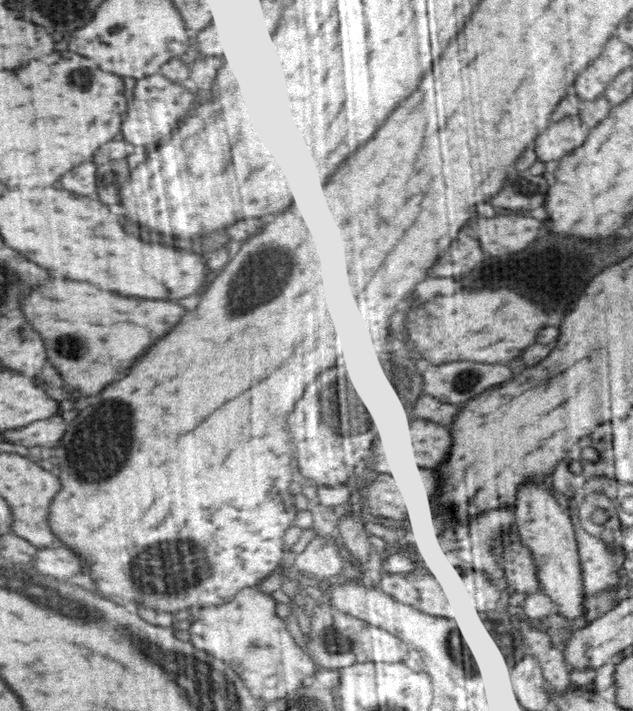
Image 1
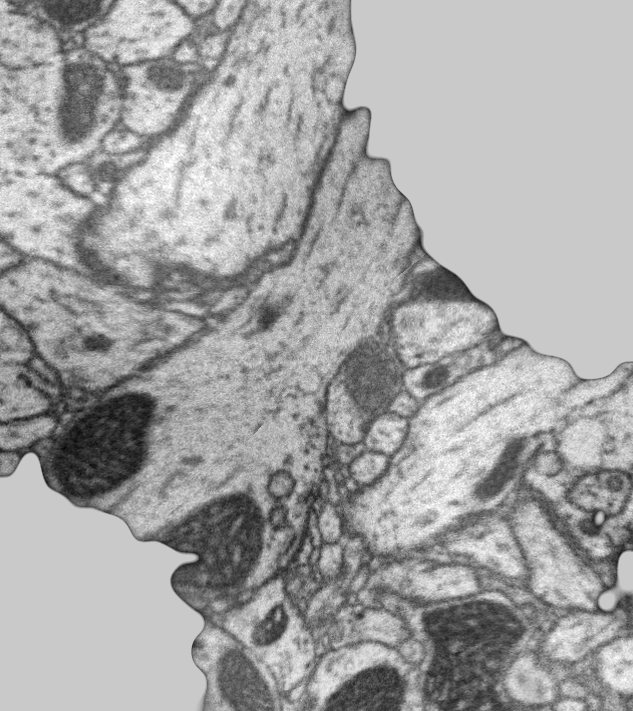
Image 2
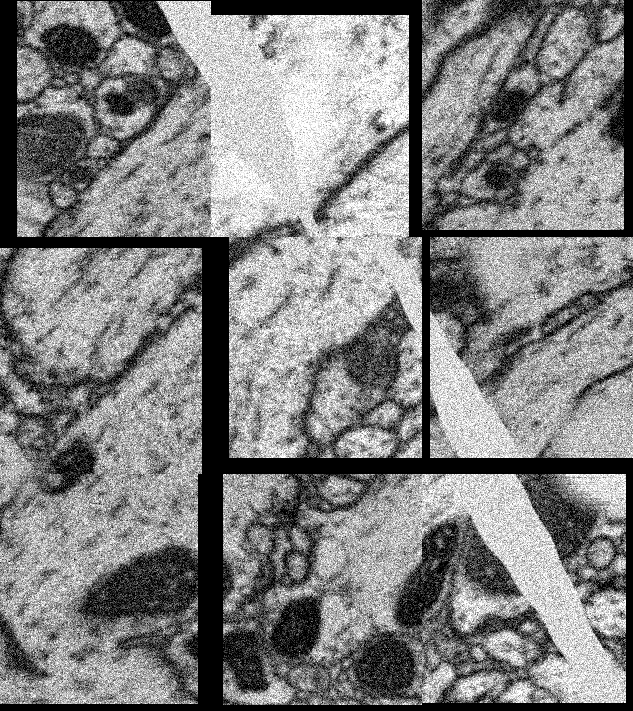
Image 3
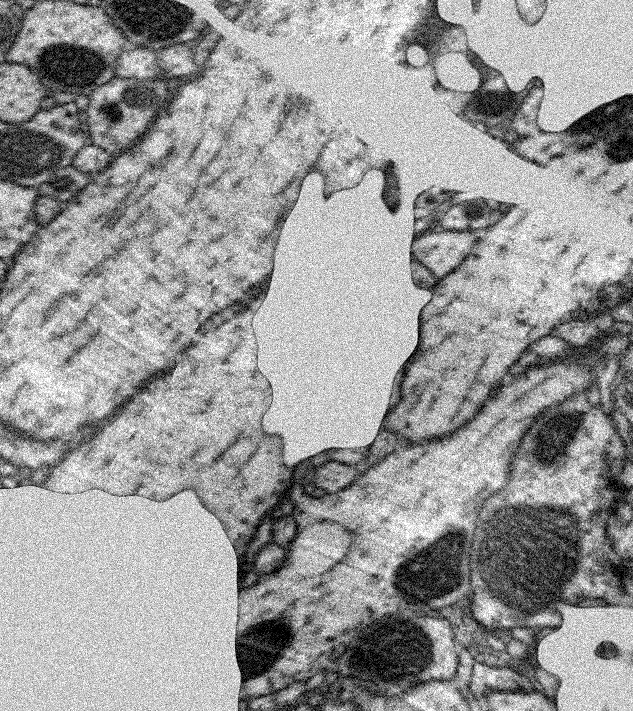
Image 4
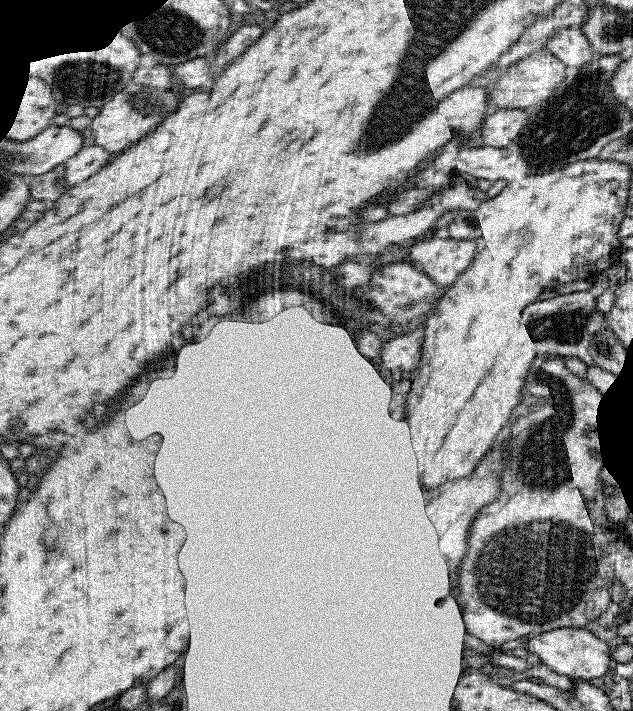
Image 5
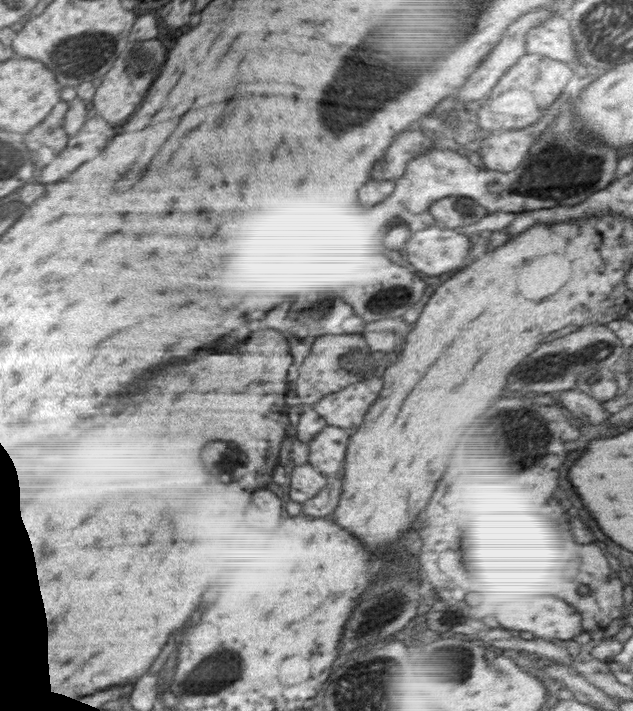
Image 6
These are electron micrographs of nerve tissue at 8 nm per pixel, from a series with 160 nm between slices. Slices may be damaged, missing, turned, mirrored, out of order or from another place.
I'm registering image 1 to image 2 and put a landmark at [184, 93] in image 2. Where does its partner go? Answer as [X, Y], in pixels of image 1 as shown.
[171, 103]

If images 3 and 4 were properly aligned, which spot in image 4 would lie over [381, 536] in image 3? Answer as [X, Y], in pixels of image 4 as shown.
[386, 516]

